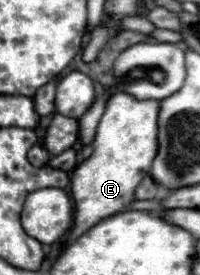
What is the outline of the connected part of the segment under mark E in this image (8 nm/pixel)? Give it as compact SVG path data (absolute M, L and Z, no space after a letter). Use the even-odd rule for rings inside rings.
M120 92L108 98L92 142L94 152L88 160L74 168L70 178L70 192L74 200L74 230L66 244L76 240L100 220L110 218L130 206L134 200L134 190L148 174L158 150L156 116L158 102L136 102L134 98L128 98L128 94Z

